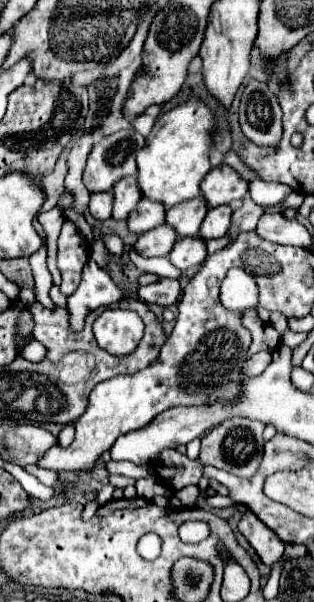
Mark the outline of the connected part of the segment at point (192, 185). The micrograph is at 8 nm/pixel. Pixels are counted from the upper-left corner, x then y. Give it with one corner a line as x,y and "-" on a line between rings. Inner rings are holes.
187,95
183,103
177,103
173,109
159,115
147,137
147,147
137,153
137,179
143,197
161,201
165,207
173,207
201,195
199,185
209,173
209,153
215,147
215,135
217,117
213,109
197,95

